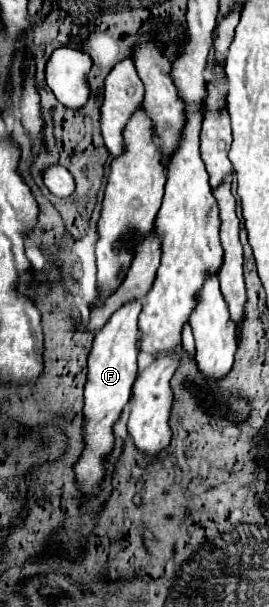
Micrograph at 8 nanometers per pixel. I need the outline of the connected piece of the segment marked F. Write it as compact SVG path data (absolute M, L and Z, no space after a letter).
M139 300L125 302L113 316L95 332L89 352L89 372L85 384L85 442L87 448L75 466L77 484L83 492L95 492L103 478L105 458L113 450L113 424L121 416L123 406L131 398L131 386L137 376L137 318L141 312Z

